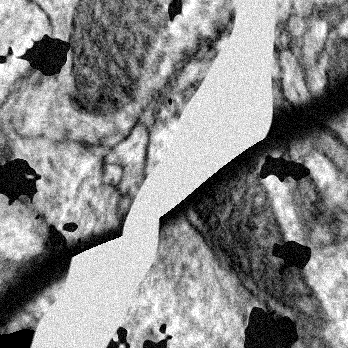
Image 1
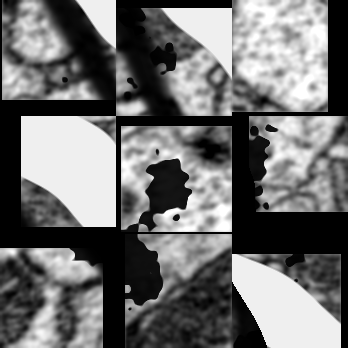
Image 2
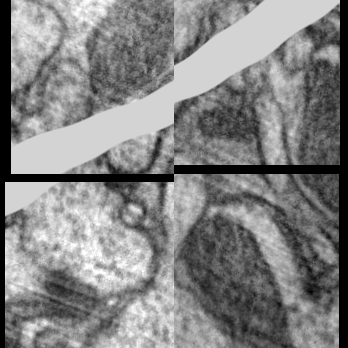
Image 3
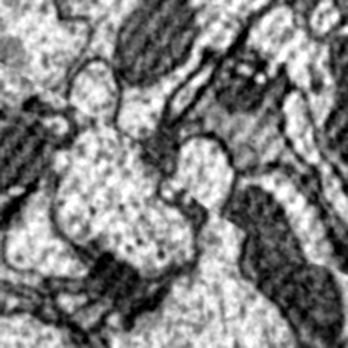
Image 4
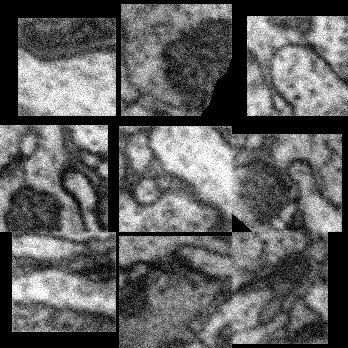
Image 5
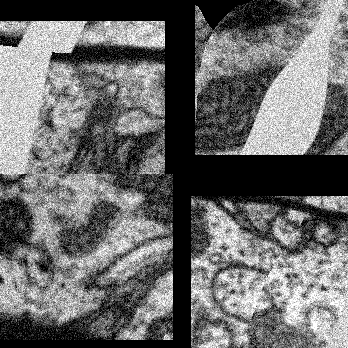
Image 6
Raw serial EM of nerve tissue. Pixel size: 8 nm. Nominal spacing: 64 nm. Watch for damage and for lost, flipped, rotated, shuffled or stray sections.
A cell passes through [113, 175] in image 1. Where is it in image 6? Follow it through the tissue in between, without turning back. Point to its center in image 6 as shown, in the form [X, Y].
[324, 233]

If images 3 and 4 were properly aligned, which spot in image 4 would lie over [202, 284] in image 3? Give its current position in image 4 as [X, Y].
[260, 275]

